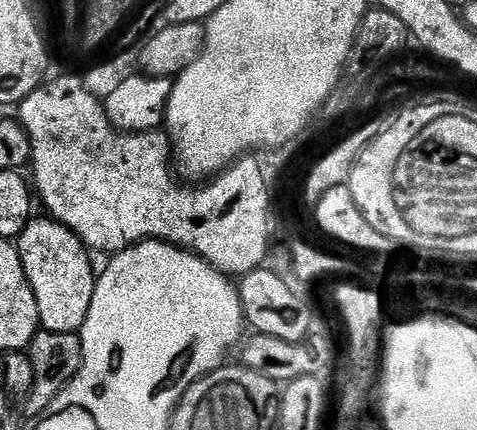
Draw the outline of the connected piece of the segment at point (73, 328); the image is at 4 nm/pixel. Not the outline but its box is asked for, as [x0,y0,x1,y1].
[16,217,96,333]

